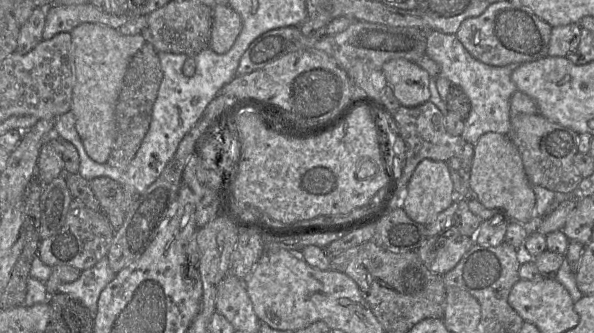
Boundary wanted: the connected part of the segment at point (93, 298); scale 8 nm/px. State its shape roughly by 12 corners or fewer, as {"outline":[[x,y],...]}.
{"outline":[[107,257],[60,283],[57,293],[79,299],[95,315],[115,275]]}

